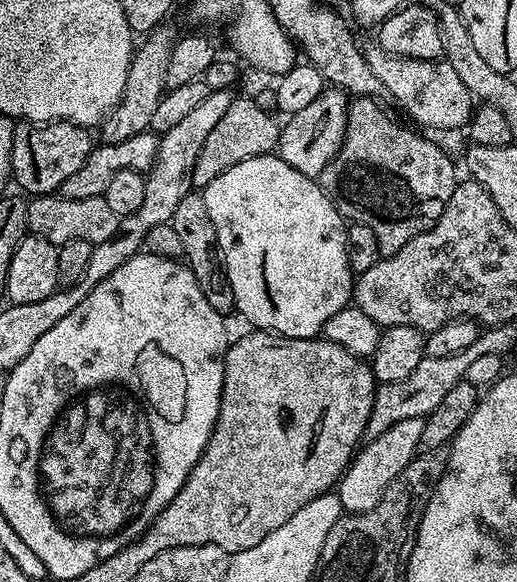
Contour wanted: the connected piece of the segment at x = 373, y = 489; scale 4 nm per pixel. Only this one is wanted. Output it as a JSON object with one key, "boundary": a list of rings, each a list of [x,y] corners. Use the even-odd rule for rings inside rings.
{"boundary":[[[422,418],[417,420],[401,420],[396,422],[394,426],[388,426],[388,430],[384,430],[379,436],[369,437],[359,447],[358,451],[354,454],[354,459],[347,466],[345,474],[338,479],[336,485],[343,513],[367,512],[372,510],[372,506],[376,506],[376,502],[380,502],[380,498],[384,498],[384,490],[388,490],[388,486],[404,470],[404,466],[408,466],[408,462],[412,462],[414,457],[418,455],[420,451],[420,434],[424,434],[425,425],[426,421]]]}

